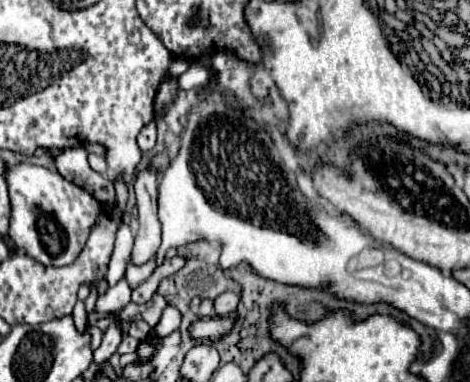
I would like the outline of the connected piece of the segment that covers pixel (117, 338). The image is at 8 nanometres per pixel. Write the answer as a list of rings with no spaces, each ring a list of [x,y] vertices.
[[[113,320],[113,324],[107,328],[107,332],[103,334],[103,340],[101,340],[101,346],[93,352],[93,362],[97,366],[101,366],[103,362],[107,362],[115,352],[117,352],[117,346],[121,342],[121,328],[117,326],[117,322]]]

